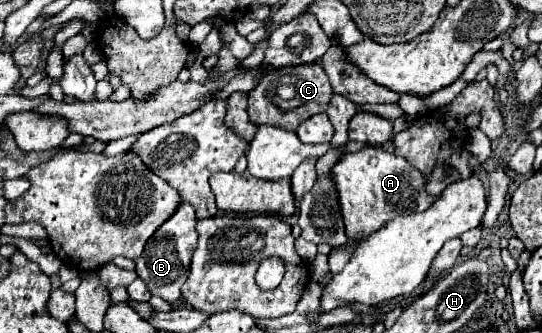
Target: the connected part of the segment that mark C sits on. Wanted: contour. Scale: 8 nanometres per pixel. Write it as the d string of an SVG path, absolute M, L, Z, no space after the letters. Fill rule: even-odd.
M311 63L311 65L297 65L297 67L281 67L263 75L257 87L249 91L249 109L247 109L249 119L257 127L271 125L271 127L295 131L299 123L303 123L311 115L327 111L331 93L333 89L321 65ZM283 89L287 89L287 95L283 95Z

